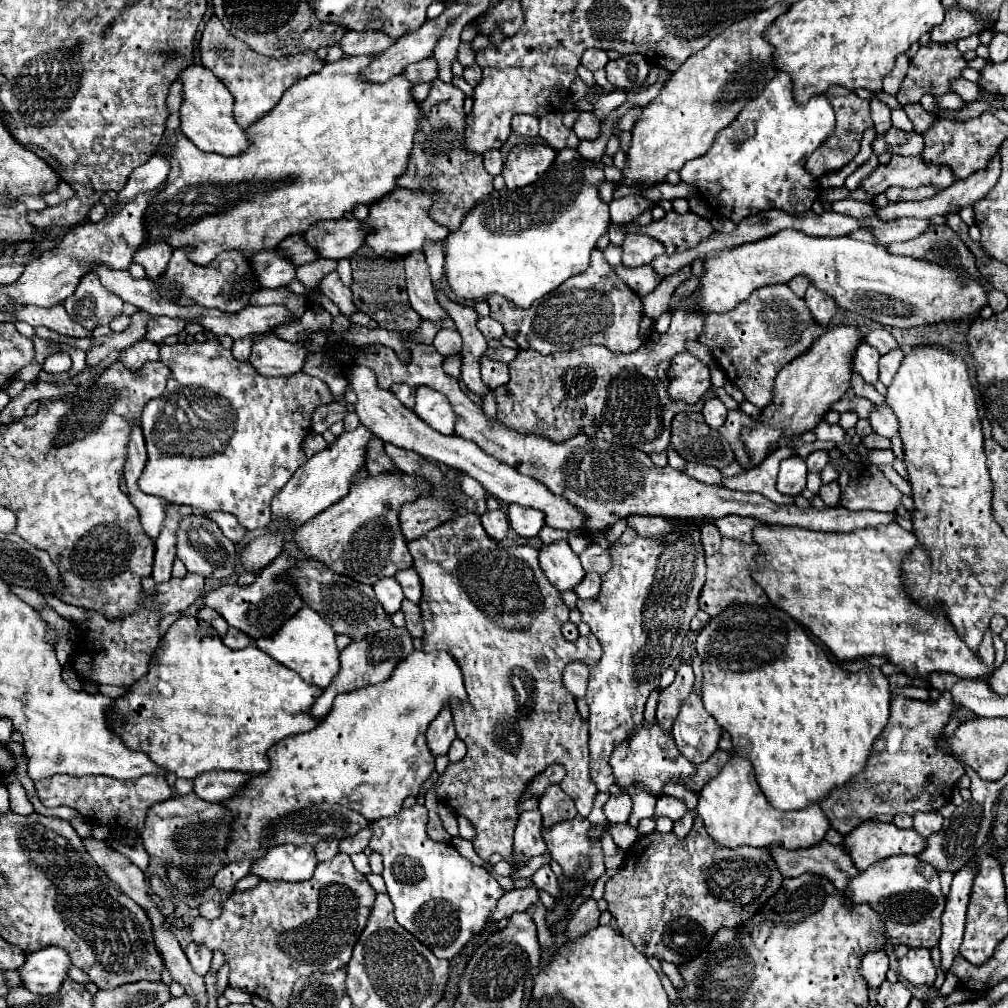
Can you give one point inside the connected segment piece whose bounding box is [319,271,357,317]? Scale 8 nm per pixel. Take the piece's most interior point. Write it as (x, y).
(332, 287)

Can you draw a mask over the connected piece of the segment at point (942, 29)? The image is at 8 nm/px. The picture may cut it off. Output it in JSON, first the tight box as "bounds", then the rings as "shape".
{"bounds":[931,9,991,43],"shape":[[[947,9],[945,21],[931,31],[933,43],[953,43],[957,39],[969,37],[973,33],[981,33],[983,29],[991,27],[991,21],[985,17],[971,15],[965,9]]]}

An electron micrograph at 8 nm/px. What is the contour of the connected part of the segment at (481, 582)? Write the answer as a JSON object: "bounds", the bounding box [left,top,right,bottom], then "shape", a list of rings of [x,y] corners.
{"bounds":[409,513,601,863],"shape":[[[469,513],[469,515],[463,515],[463,517],[457,517],[455,521],[447,521],[435,529],[431,529],[429,533],[425,533],[423,537],[415,539],[415,541],[409,541],[409,551],[413,555],[413,567],[417,569],[419,577],[421,577],[421,583],[423,583],[423,599],[421,599],[421,613],[423,613],[423,625],[425,625],[425,647],[423,651],[433,651],[433,649],[445,649],[449,651],[461,671],[463,671],[463,677],[465,677],[465,689],[467,689],[467,695],[469,695],[469,701],[467,703],[453,703],[451,707],[451,713],[453,713],[453,719],[455,719],[455,729],[457,729],[457,737],[467,745],[467,755],[463,761],[459,763],[451,763],[445,773],[439,777],[437,781],[437,791],[439,791],[439,797],[441,801],[445,801],[445,805],[449,805],[457,815],[463,815],[471,821],[471,825],[475,827],[477,835],[475,839],[471,841],[477,855],[481,859],[489,859],[493,853],[501,855],[507,863],[513,863],[513,831],[515,831],[515,825],[517,825],[517,803],[525,791],[525,787],[531,783],[533,777],[537,777],[541,771],[545,771],[545,767],[549,765],[563,765],[567,769],[567,775],[565,779],[561,781],[561,789],[575,801],[577,809],[579,809],[579,815],[581,817],[587,817],[591,807],[593,807],[593,801],[595,801],[595,795],[597,795],[597,789],[589,777],[589,749],[587,749],[587,741],[589,741],[589,735],[587,735],[587,721],[579,715],[577,711],[577,705],[575,705],[575,699],[571,693],[567,693],[567,689],[563,687],[563,681],[561,681],[561,675],[563,675],[563,669],[565,665],[573,663],[573,661],[581,661],[581,663],[587,663],[589,667],[595,665],[599,659],[601,659],[601,645],[597,641],[597,637],[589,635],[589,637],[581,637],[579,641],[565,641],[563,635],[561,635],[561,625],[565,621],[569,621],[569,607],[563,605],[561,601],[561,593],[545,579],[541,567],[539,567],[539,551],[529,547],[529,545],[505,545],[505,543],[497,543],[493,541],[491,537],[485,535],[485,529],[481,527],[479,523],[479,513]]]}

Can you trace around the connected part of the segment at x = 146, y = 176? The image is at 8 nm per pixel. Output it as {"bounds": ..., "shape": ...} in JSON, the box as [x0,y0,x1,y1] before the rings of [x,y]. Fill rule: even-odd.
{"bounds":[119,153,169,201],"shape":[[[155,153],[145,165],[137,167],[125,189],[119,193],[119,201],[131,201],[137,193],[145,193],[145,191],[151,191],[151,189],[157,189],[161,183],[167,181],[167,175],[169,175],[169,159],[165,159],[165,155],[159,155]]]}

